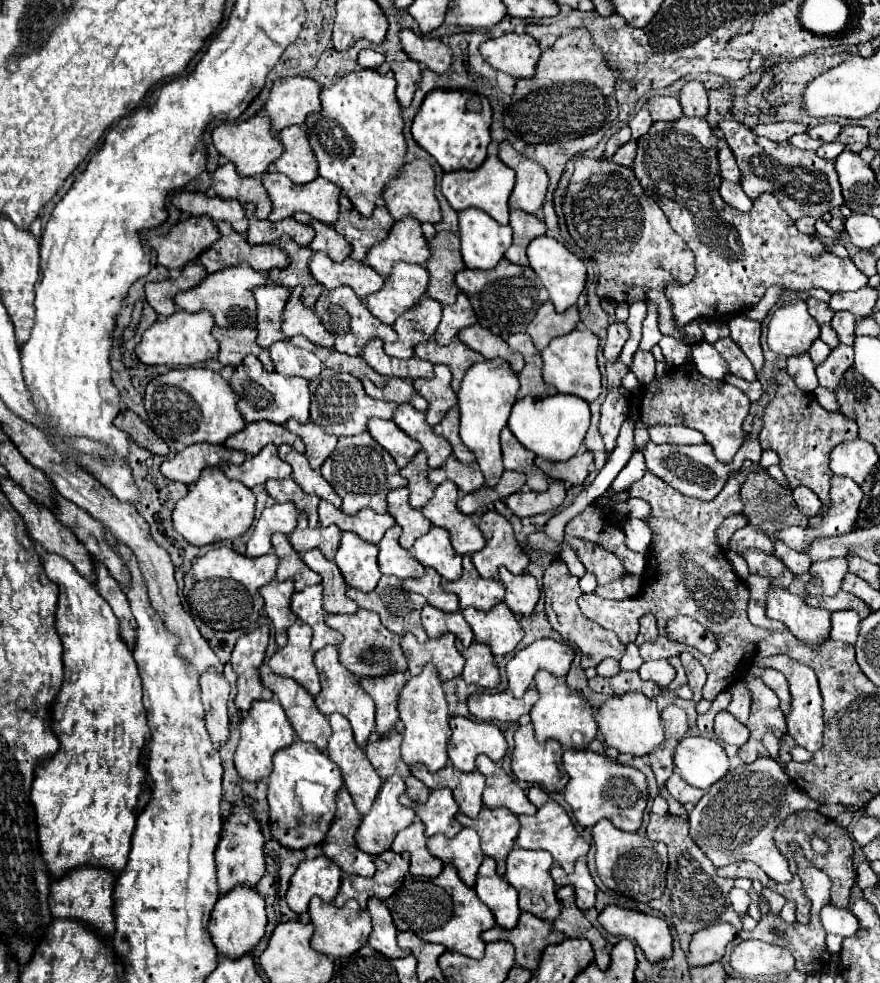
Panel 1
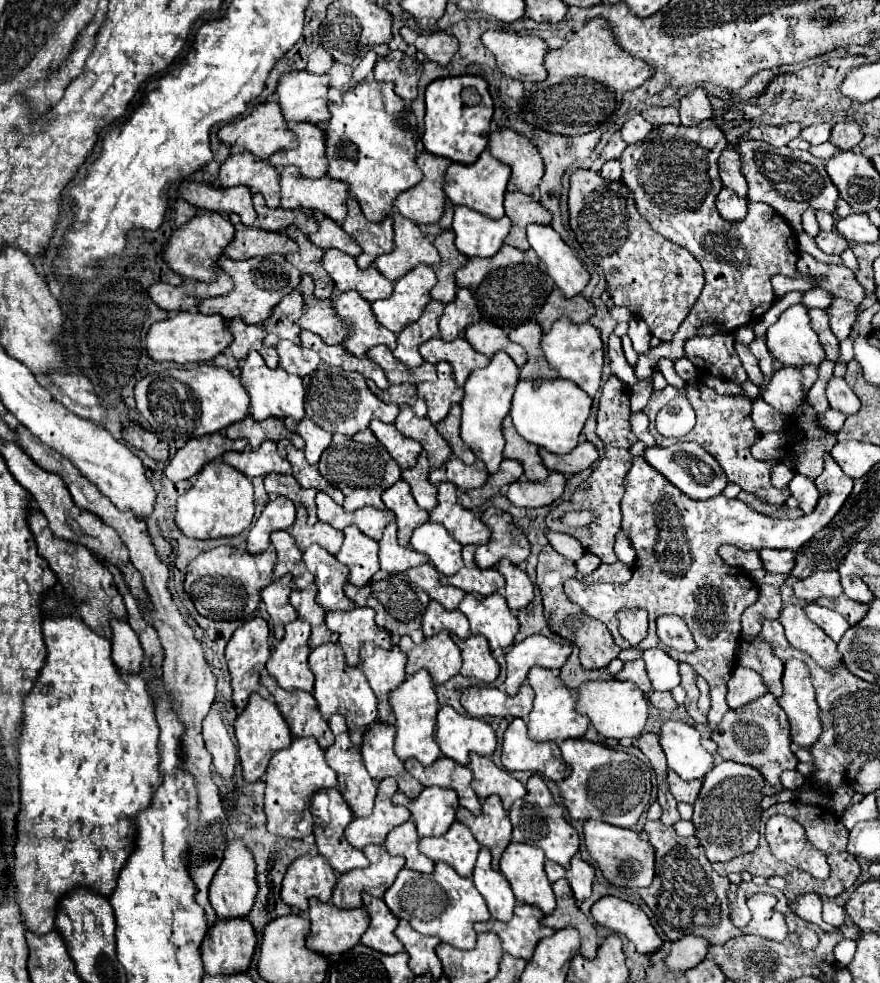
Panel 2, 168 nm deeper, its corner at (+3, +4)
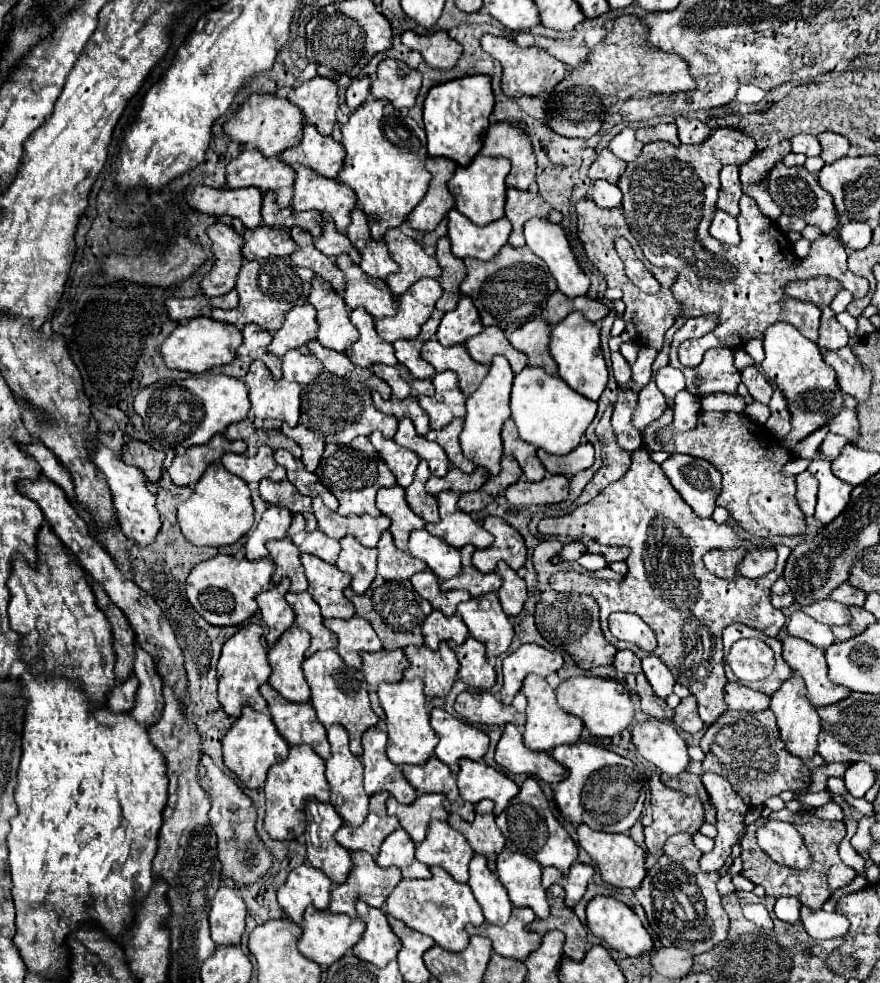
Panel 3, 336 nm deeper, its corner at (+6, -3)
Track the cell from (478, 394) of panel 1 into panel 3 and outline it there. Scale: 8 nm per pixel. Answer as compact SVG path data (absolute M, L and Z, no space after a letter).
M494 357L488 375L480 383L480 387L466 399L466 417L464 417L464 429L460 433L460 445L464 455L484 469L488 469L492 475L500 473L500 459L502 459L502 439L500 429L504 421L510 417L510 389L512 389L514 373L510 369L510 363L506 357Z

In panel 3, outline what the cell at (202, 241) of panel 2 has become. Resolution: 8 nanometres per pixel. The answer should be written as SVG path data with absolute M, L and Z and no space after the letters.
M216 221L206 229L212 241L212 253L216 257L210 273L200 281L200 289L208 297L218 297L234 289L236 275L242 265L242 237L228 225Z

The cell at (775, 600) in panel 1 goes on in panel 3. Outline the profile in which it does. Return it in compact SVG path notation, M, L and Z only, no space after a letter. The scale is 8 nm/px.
M786 635L782 643L784 643L782 657L804 679L808 699L814 707L830 705L838 699L844 699L850 693L846 687L834 685L828 679L828 667L822 649L792 635Z

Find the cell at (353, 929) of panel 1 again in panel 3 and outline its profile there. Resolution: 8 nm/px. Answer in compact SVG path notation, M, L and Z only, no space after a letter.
M308 907L304 913L304 933L300 937L298 949L304 957L312 959L318 965L332 965L340 957L344 957L364 935L362 919L350 919L348 915L334 915L330 911L320 911L316 907Z

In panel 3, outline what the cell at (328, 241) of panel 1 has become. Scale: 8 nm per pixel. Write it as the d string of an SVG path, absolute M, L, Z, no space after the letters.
M324 213L324 229L322 229L322 235L318 239L314 239L314 245L316 249L320 249L326 257L336 257L336 255L350 255L350 259L354 263L360 263L360 253L352 247L352 243L348 241L348 237L340 231L336 231L332 219Z

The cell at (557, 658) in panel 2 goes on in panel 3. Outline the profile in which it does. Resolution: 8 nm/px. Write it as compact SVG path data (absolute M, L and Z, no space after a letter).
M536 643L520 645L514 653L504 659L504 687L500 691L502 703L512 703L514 695L520 691L526 675L550 675L562 667L564 659L560 653L552 653Z

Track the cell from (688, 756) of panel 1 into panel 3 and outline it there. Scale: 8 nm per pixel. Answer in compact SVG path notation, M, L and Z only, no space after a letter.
M658 719L636 723L632 741L638 753L668 777L678 777L690 767L688 745L672 723Z

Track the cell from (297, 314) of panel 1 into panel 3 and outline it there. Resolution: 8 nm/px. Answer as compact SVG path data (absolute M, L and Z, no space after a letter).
M322 277L312 279L312 289L308 301L316 309L318 319L318 335L316 341L334 351L346 351L356 339L358 329L348 319L348 307L342 297L330 291L330 285Z

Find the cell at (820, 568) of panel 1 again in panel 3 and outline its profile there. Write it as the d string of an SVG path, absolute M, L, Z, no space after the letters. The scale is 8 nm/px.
M826 597L826 599L820 599L820 601L812 603L812 605L806 605L806 607L802 607L802 611L808 613L810 617L814 617L816 621L822 621L822 623L826 623L830 627L850 621L848 607L834 601L832 597Z

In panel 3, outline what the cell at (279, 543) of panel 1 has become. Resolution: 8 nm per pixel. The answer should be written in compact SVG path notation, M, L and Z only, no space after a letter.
M290 537L270 541L268 543L270 557L274 561L274 575L272 583L278 583L282 577L290 579L290 591L292 593L302 593L308 589L308 579L304 575L304 567L300 563L300 551L298 547L290 541Z

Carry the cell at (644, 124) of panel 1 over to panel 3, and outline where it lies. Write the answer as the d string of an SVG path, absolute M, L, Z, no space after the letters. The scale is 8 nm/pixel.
M624 129L624 131L620 131L620 133L610 141L610 145L608 145L608 149L610 149L616 157L620 157L620 159L624 159L624 161L634 161L634 159L640 155L642 147L644 147L644 145L638 143L634 129Z

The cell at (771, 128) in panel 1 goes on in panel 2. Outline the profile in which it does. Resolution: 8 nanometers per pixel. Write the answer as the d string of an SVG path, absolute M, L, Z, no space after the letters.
M783 124L777 128L751 128L747 138L749 140L761 140L771 146L787 146L789 140L797 138L801 132L799 124Z

